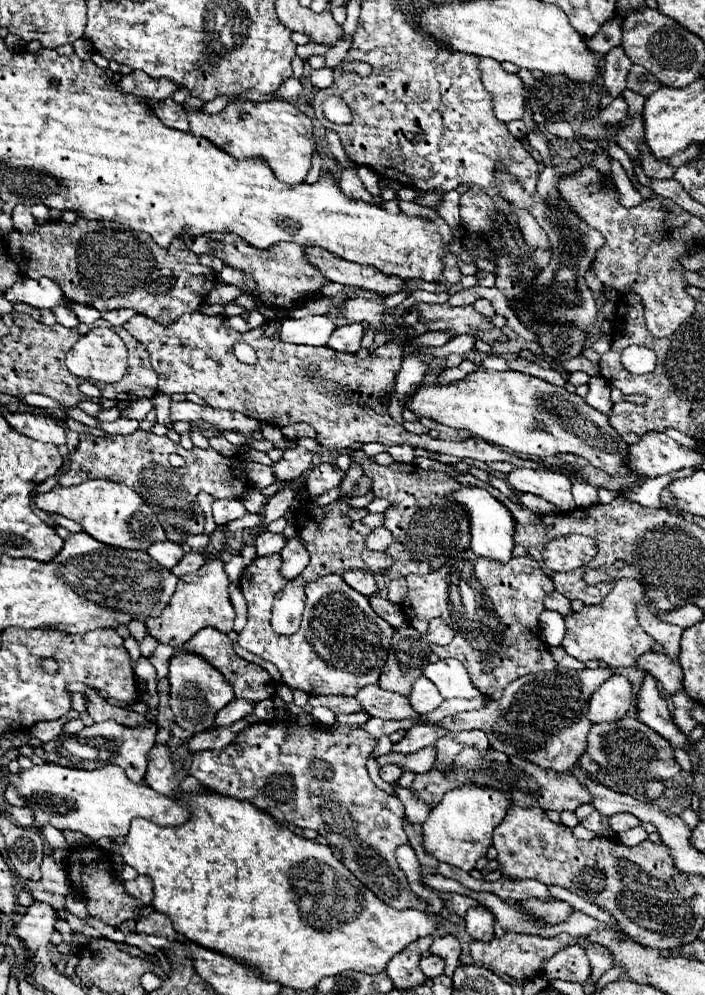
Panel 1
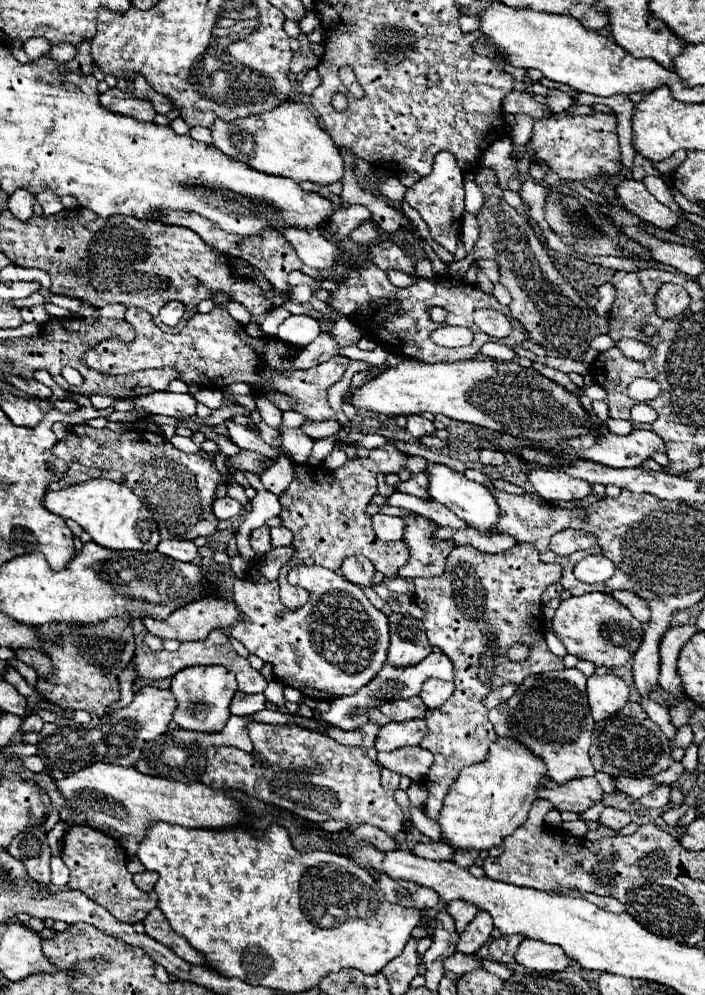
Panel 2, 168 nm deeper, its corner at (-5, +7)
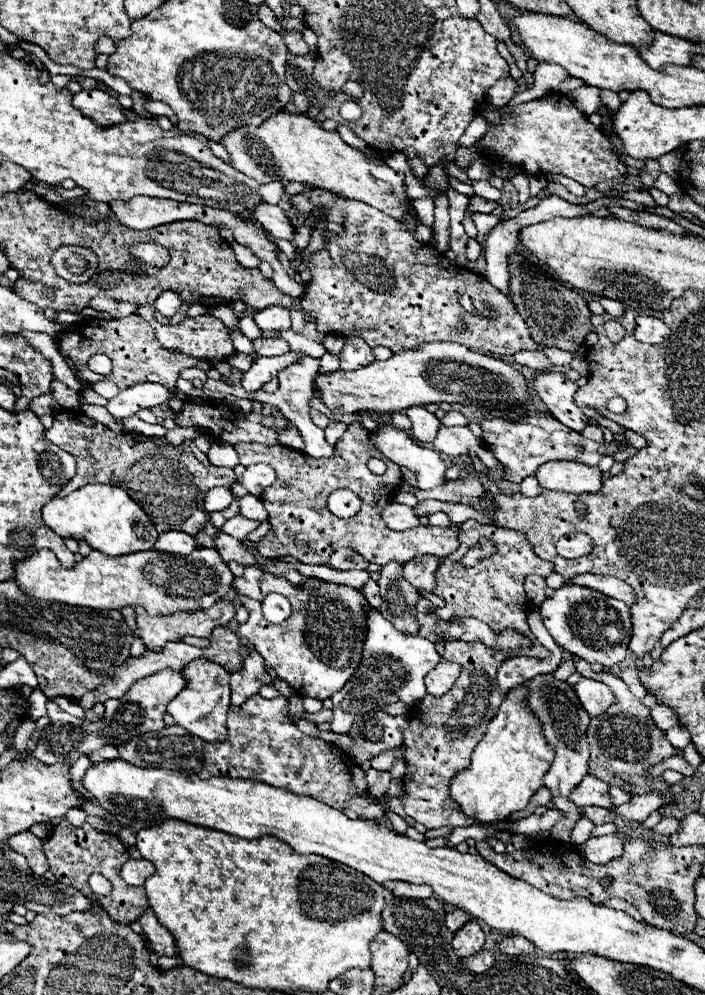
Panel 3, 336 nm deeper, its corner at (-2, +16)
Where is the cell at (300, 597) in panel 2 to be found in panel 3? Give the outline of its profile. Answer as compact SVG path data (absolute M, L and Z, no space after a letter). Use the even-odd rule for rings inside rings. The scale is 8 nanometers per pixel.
M359 422L348 425L344 435L338 440L331 460L311 458L305 452L289 450L281 444L239 444L235 446L239 454L239 464L247 466L251 462L271 464L277 472L275 484L271 484L263 494L261 502L269 512L271 530L257 542L257 550L265 558L293 556L303 564L327 564L333 550L351 548L359 552L365 560L377 562L379 566L387 562L409 562L417 554L431 554L437 558L449 556L457 550L457 524L451 528L419 526L407 532L395 532L387 528L381 518L383 508L392 501L392 496L403 482L401 468L387 460L376 448L367 444L367 430ZM369 458L381 458L387 465L383 476L375 476L367 468ZM337 488L349 488L363 500L361 512L349 520L337 518L327 508L327 498Z

